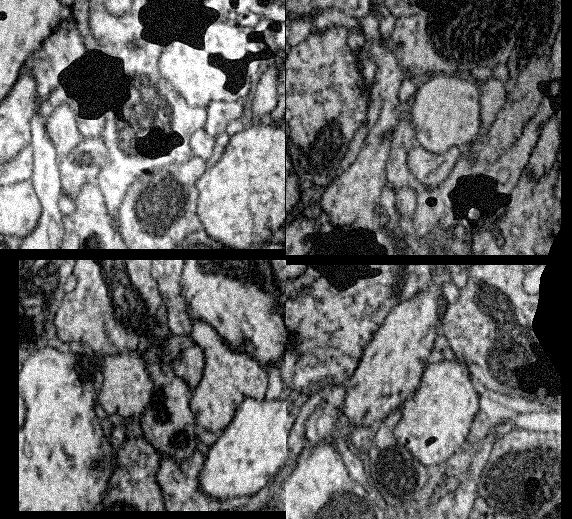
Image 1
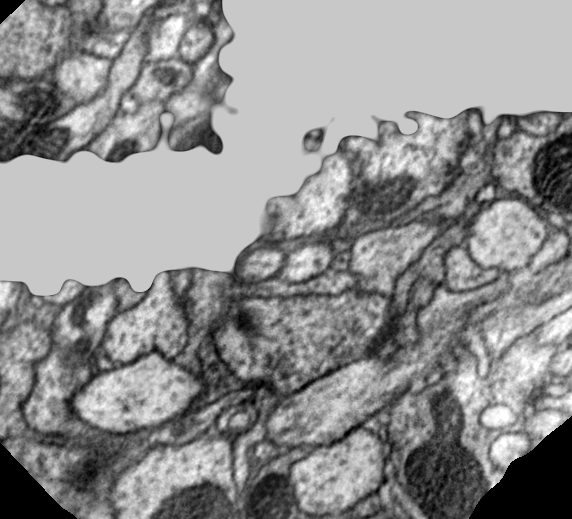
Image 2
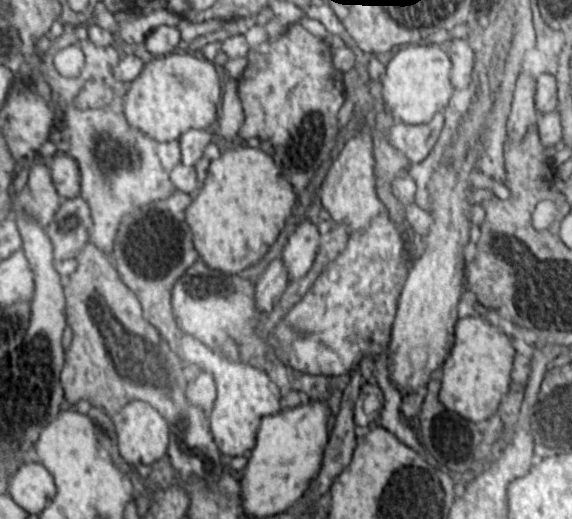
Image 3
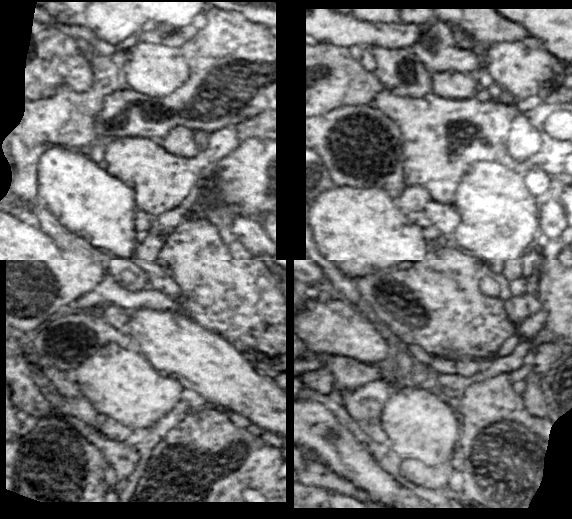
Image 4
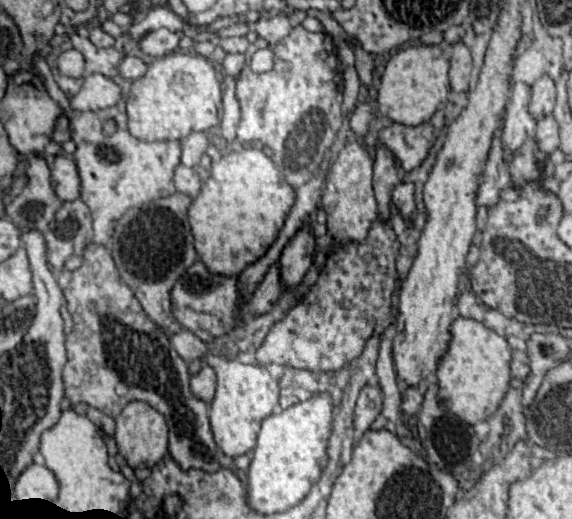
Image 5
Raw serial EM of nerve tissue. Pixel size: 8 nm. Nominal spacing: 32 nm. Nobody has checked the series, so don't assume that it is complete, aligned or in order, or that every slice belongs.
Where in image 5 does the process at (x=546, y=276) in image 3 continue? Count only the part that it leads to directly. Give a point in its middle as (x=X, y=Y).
(x=525, y=272)

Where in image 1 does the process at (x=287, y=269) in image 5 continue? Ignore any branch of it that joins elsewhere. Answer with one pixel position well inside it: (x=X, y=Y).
(x=296, y=242)

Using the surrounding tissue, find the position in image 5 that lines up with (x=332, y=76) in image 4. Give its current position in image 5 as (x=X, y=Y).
(x=95, y=295)

